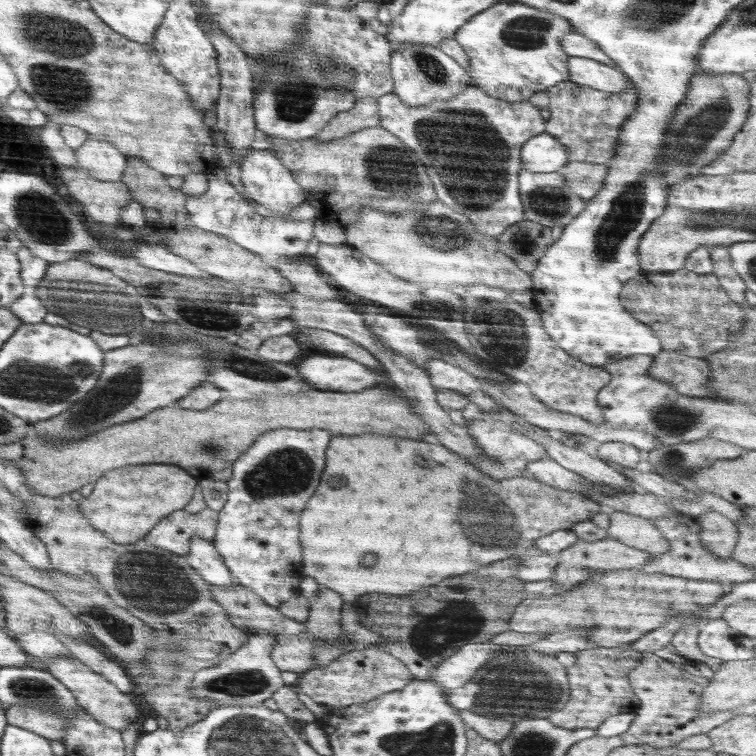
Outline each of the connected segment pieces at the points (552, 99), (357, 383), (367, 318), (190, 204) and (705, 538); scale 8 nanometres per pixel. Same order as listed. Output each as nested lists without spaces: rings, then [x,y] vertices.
[[[571,80],[559,82],[545,90],[549,96],[550,119],[545,132],[556,137],[567,150],[568,162],[600,164],[609,162],[619,145],[619,131],[625,120],[637,109],[637,93],[626,89],[623,93],[606,93],[580,86]]]
[[[336,354],[306,356],[296,369],[305,383],[320,391],[356,392],[376,387],[385,380],[365,364]]]
[[[362,306],[358,308],[365,325],[389,348],[393,353],[408,358],[412,364],[427,372],[427,362],[433,358],[425,352],[426,342],[418,340],[418,330],[414,326],[404,324],[400,318],[390,316],[382,306]]]
[[[225,167],[217,168],[208,175],[206,193],[186,198],[184,210],[189,214],[187,221],[190,222],[190,228],[198,228],[204,232],[226,237],[229,241],[260,255],[265,260],[302,256],[308,240],[312,240],[312,222],[314,221],[294,222],[294,220],[284,220],[284,217],[276,215],[262,216],[256,213],[246,196],[238,193],[226,179],[227,174]]]
[[[710,511],[698,518],[700,530],[699,541],[714,557],[728,559],[735,549],[738,540],[738,529],[725,514]]]

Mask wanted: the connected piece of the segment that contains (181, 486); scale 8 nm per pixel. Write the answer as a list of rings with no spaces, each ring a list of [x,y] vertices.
[[[150,463],[122,467],[108,471],[104,477],[94,482],[91,494],[82,497],[77,503],[94,529],[103,532],[112,542],[125,546],[143,539],[167,514],[182,510],[193,497],[197,482],[191,474],[176,465]]]

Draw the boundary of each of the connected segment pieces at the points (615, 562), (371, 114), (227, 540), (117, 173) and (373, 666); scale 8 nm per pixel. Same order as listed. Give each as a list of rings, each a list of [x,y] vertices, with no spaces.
[[[606,537],[604,539],[587,542],[583,539],[578,539],[572,546],[561,550],[558,566],[553,572],[553,577],[550,578],[555,582],[559,592],[570,590],[583,577],[586,570],[597,572],[608,572],[608,570],[620,570],[628,568],[638,568],[645,565],[655,558],[654,555],[628,546],[615,538]]]
[[[358,98],[350,110],[338,113],[324,130],[320,130],[314,138],[318,140],[334,140],[348,134],[380,126],[379,110],[376,99]]]
[[[279,428],[261,435],[233,463],[231,477],[226,481],[229,488],[228,500],[219,510],[212,543],[240,585],[258,594],[266,604],[278,608],[301,592],[300,581],[304,572],[302,546],[298,538],[298,518],[312,492],[316,492],[318,488],[318,480],[324,470],[324,452],[332,434],[324,429]]]
[[[87,138],[75,149],[79,168],[102,182],[120,182],[127,166],[127,158],[106,140]]]
[[[372,645],[364,650],[339,655],[328,666],[316,667],[300,674],[297,690],[310,696],[315,703],[326,707],[328,711],[340,710],[404,689],[412,679],[403,662],[392,657],[380,646]]]

